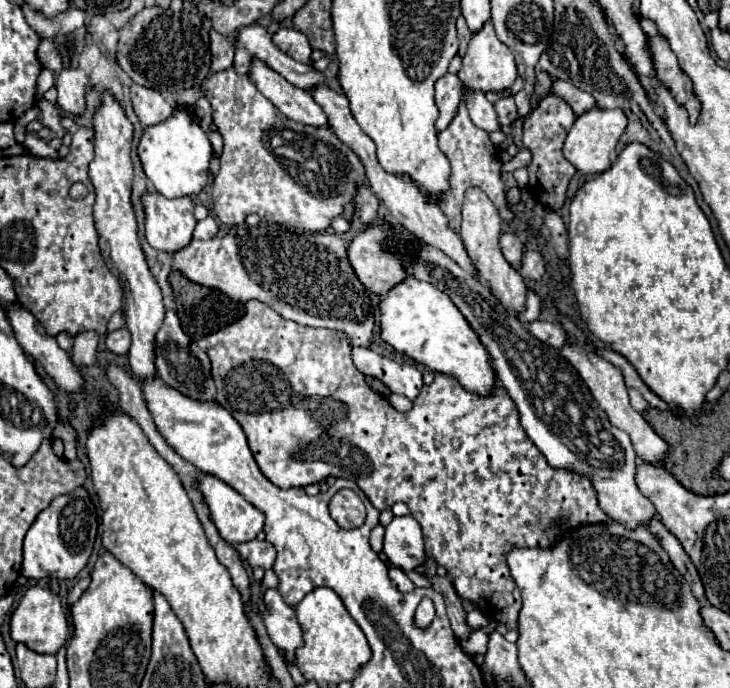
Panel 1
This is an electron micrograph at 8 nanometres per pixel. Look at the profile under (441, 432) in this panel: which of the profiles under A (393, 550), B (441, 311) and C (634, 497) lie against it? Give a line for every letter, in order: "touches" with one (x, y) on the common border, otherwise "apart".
A: touches (423, 536)
B: touches (466, 389)
C: touches (547, 458)

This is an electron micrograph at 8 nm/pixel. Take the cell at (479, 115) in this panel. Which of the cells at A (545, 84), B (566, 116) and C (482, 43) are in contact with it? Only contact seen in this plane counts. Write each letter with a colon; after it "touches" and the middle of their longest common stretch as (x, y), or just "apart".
A: apart
B: apart
C: touches (478, 89)

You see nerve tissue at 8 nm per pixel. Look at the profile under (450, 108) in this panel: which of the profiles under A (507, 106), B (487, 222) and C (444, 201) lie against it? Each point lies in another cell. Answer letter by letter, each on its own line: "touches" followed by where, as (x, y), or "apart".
A: apart
B: apart
C: touches (455, 112)

